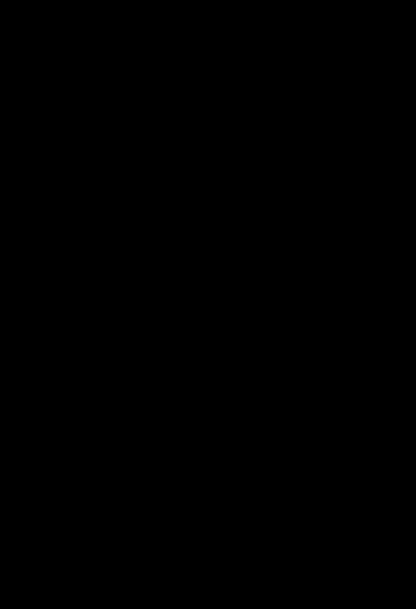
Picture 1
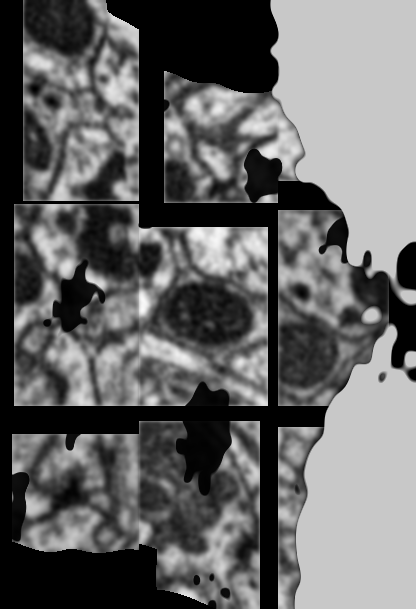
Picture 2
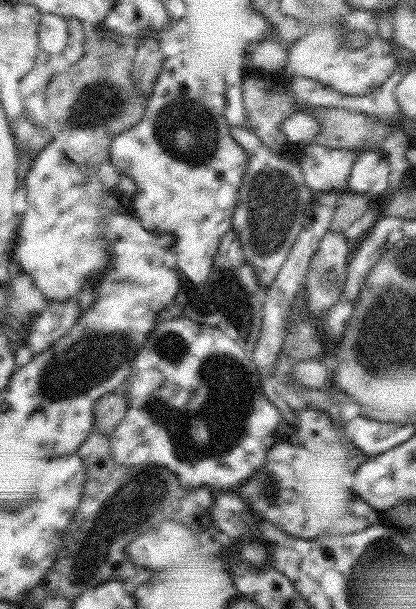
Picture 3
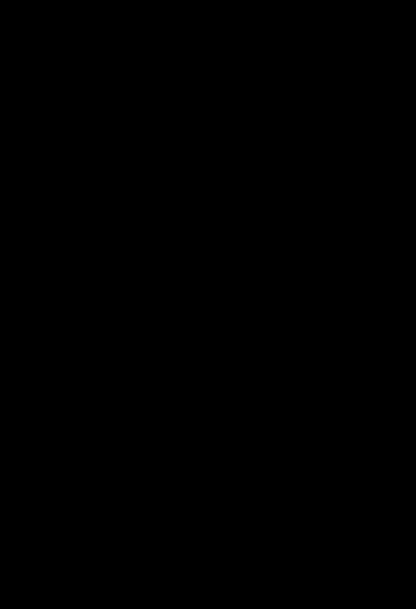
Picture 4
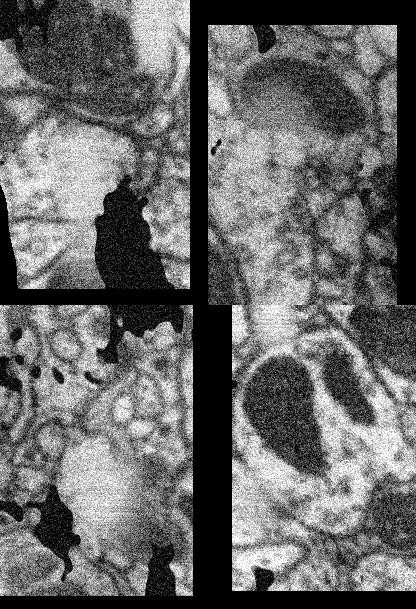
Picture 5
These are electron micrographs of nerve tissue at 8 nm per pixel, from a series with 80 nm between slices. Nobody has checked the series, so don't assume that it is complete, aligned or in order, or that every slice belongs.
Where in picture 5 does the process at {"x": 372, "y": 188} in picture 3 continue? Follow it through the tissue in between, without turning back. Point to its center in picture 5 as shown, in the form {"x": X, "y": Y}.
{"x": 37, "y": 481}

